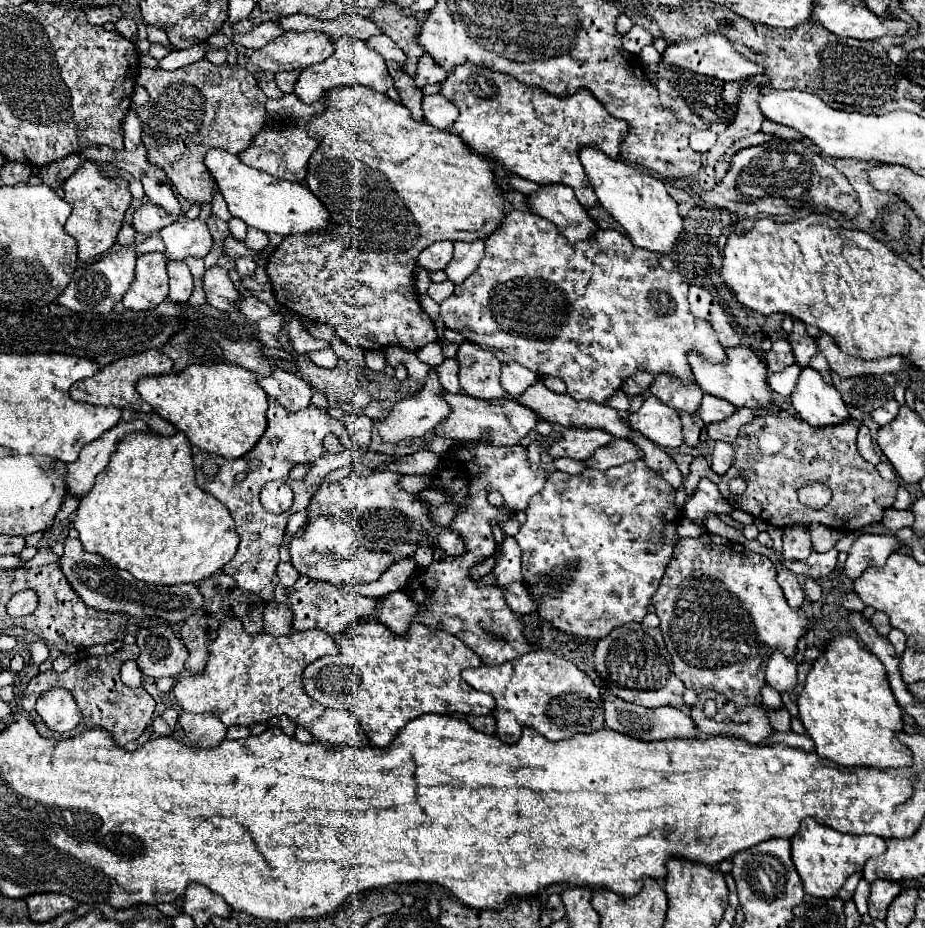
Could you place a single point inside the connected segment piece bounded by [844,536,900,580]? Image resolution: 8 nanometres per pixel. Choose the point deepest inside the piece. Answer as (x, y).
(867, 551)

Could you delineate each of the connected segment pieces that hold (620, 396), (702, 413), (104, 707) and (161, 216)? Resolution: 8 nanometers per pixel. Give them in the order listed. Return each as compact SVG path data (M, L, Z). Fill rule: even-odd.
M618 390L614 396L610 396L610 398L606 400L606 404L608 404L608 406L614 406L618 412L628 412L628 408L630 408L628 396L626 396L622 390Z
M704 394L698 416L704 420L704 424L710 424L710 422L718 422L718 420L728 418L734 412L736 412L736 408L730 402L716 398L716 396L710 396L710 394Z
M124 644L124 646L122 646L120 650L116 650L114 654L94 656L94 658L88 658L88 660L80 660L80 662L76 662L74 666L70 666L64 674L56 674L54 670L40 672L38 676L34 676L34 678L28 682L28 686L26 686L24 694L22 694L22 708L24 708L24 712L28 712L28 716L30 716L32 722L36 724L38 732L40 732L44 738L50 738L52 732L50 732L50 728L44 724L44 720L36 714L34 704L36 704L36 700L38 700L38 696L40 696L42 692L46 692L46 690L50 690L50 688L54 688L54 686L68 688L68 690L74 694L74 698L76 698L76 702L78 702L78 708L82 710L84 718L80 720L80 724L78 724L74 730L70 730L70 732L66 732L66 734L62 734L62 736L58 736L58 738L72 738L72 736L82 734L84 730L102 726L102 728L106 728L106 730L116 738L116 742L118 742L120 746L126 746L130 740L136 740L136 738L144 732L144 728L150 724L152 714L154 714L154 698L152 698L144 688L128 688L128 686L124 686L122 680L120 680L120 666L122 666L122 662L128 660L128 658L136 658L134 654L138 654L138 646L136 646L136 644ZM94 668L96 668L96 670L100 668L102 674L100 674L100 676L86 676L88 670L94 670Z
M142 204L134 216L132 216L132 226L136 232L140 234L156 234L158 230L162 230L164 226L176 222L178 218L170 216L162 206L154 206L154 204Z

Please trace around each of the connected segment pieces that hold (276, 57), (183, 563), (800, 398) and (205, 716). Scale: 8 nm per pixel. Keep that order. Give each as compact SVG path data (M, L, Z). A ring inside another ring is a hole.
M284 32L264 48L254 50L250 60L258 68L276 74L284 70L304 70L326 60L332 52L332 40L322 32Z
M132 432L128 434L116 448L116 452L110 458L110 464L106 466L104 472L100 472L100 476L96 478L96 484L92 488L92 492L88 496L84 496L80 500L80 506L76 510L76 518L74 518L74 528L80 532L80 542L86 548L86 552L94 552L104 556L106 560L110 560L112 564L116 564L118 568L124 568L128 572L132 572L138 580L144 580L148 584L184 584L184 582L200 582L208 576L212 576L216 570L220 570L224 564L228 564L236 550L238 550L238 534L234 528L234 520L228 512L228 508L220 502L214 500L214 496L210 496L208 492L202 492L202 488L198 488L196 478L194 478L194 464L192 464L192 448L190 442L186 442L182 432L176 432L172 436L152 436L156 432Z
M810 366L802 368L790 400L798 416L812 426L840 424L848 418L846 404L838 390L832 384L824 384L820 372Z
M182 708L178 722L186 730L188 738L200 748L216 746L226 738L226 726L212 712L210 714L208 712L192 714Z

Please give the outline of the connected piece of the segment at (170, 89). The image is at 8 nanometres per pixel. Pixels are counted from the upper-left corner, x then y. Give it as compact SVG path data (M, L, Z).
M208 60L174 72L140 68L136 82L150 94L146 104L132 106L142 122L142 142L148 148L148 160L166 172L180 196L194 204L210 202L216 184L202 162L204 154L210 148L224 148L232 154L246 150L250 140L264 128L266 94L240 64L216 66Z

